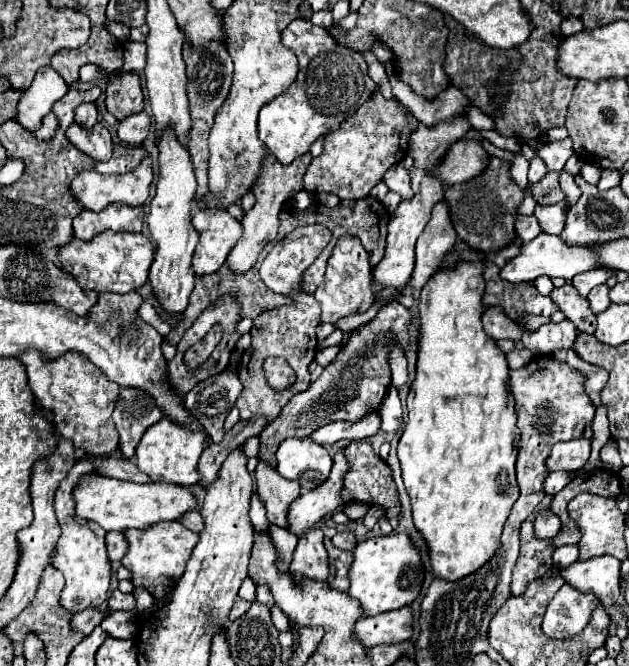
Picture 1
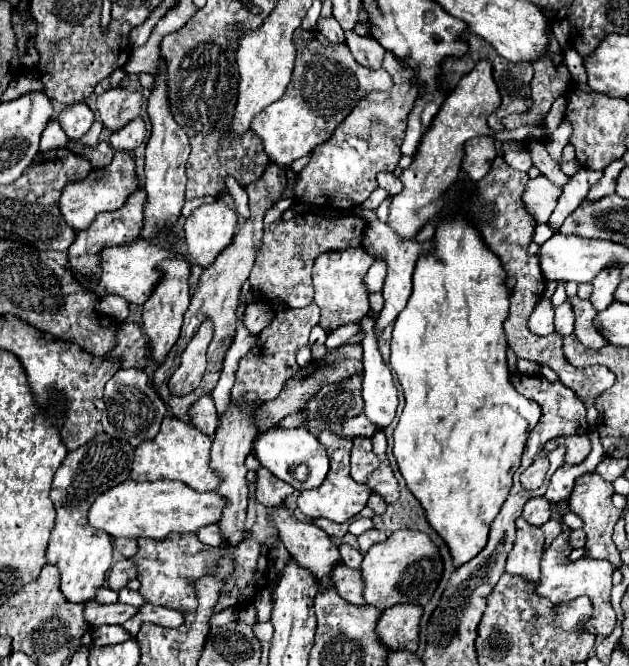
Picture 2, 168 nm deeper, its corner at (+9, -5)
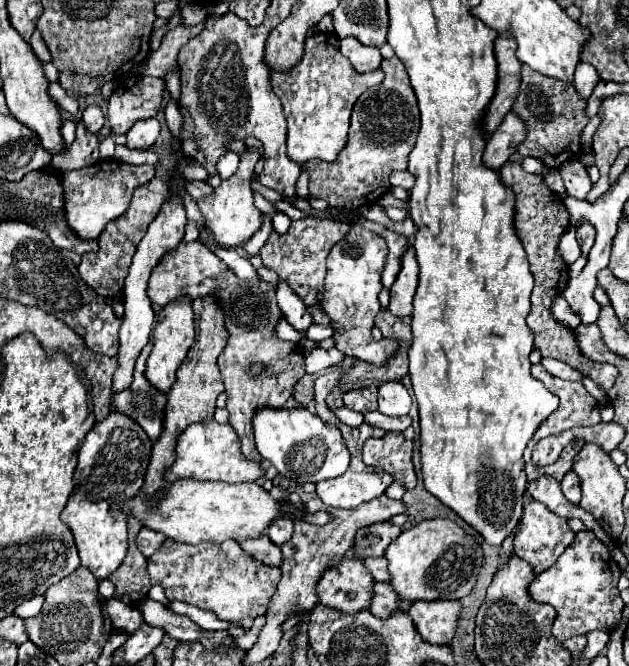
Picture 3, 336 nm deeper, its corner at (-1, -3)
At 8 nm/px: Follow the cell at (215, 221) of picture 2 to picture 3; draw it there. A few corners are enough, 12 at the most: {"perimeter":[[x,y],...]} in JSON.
{"perimeter":[[258,153],[240,155],[238,171],[198,201],[212,241],[224,249],[262,225],[250,177]]}

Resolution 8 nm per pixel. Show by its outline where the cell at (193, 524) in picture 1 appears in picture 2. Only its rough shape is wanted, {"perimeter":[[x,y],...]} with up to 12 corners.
{"perimeter":[[218,525],[202,527],[196,533],[206,545],[224,547],[222,531]]}

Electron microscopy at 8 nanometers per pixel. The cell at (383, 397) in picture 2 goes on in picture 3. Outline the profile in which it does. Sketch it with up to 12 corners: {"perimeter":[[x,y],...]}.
{"perimeter":[[402,381],[378,387],[378,411],[408,415],[410,393]]}

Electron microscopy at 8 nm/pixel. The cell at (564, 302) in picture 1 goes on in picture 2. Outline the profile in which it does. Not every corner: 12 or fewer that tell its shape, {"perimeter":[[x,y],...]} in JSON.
{"perimeter":[[570,297],[580,343],[602,349],[608,341],[594,327],[590,301]]}

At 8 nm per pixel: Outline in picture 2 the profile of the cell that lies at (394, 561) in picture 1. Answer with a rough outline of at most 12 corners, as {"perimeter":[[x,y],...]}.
{"perimeter":[[402,529],[364,555],[368,605],[426,605],[444,573],[434,541]]}

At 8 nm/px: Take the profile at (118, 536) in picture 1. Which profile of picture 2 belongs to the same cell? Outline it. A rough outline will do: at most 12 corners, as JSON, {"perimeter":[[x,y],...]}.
{"perimeter":[[118,539],[124,557],[138,553],[136,539]]}

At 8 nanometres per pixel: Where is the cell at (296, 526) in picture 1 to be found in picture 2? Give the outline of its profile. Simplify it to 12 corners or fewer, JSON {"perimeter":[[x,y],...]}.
{"perimeter":[[318,435],[330,457],[326,481],[298,495],[308,517],[344,523],[372,491],[350,477],[352,439]]}

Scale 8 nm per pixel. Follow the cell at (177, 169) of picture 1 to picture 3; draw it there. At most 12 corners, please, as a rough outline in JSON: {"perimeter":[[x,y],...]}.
{"perimeter":[[188,297],[162,307],[146,379],[168,393],[194,343]]}

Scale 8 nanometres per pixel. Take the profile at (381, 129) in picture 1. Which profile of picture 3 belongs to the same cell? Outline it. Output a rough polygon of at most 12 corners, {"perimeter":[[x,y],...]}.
{"perimeter":[[404,63],[354,105],[336,161],[312,159],[310,195],[360,209],[408,167],[420,127]]}

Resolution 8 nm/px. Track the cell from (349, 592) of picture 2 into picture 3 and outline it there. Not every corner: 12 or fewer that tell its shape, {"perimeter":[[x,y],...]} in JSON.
{"perimeter":[[374,583],[370,611],[388,617],[398,597],[388,583]]}

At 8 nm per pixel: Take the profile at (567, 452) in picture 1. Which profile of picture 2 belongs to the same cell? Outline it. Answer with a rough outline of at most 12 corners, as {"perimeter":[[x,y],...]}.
{"perimeter":[[588,435],[550,439],[546,449],[564,445],[566,463],[582,463],[592,449]]}

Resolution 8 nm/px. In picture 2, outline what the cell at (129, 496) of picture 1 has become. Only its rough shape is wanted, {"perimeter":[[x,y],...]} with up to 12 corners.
{"perimeter":[[182,481],[126,483],[90,507],[112,537],[196,533],[226,499]]}

